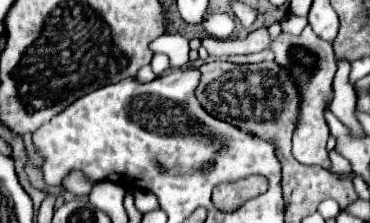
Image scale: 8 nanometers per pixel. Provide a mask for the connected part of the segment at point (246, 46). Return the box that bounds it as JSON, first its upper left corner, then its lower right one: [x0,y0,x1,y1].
[213,25,337,169]

